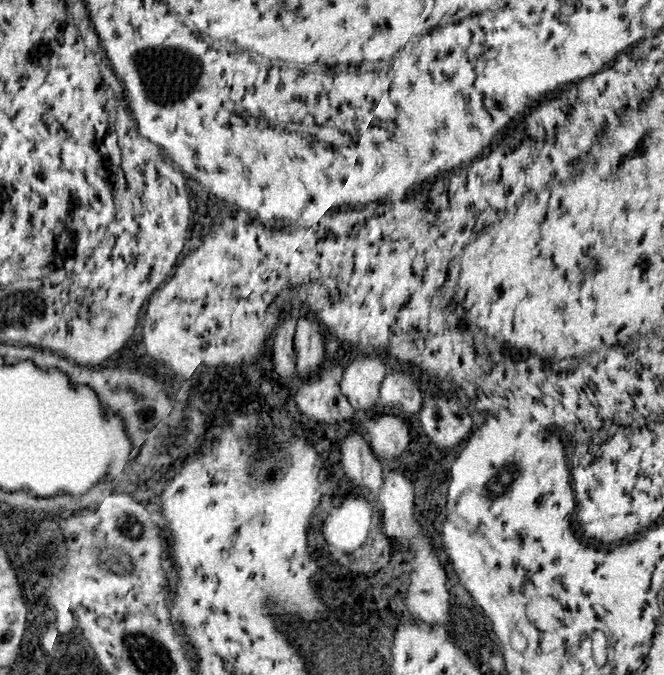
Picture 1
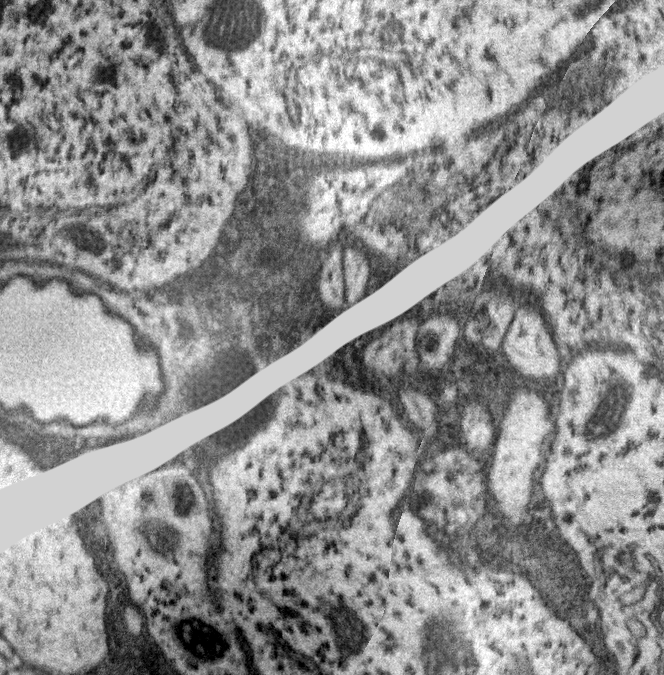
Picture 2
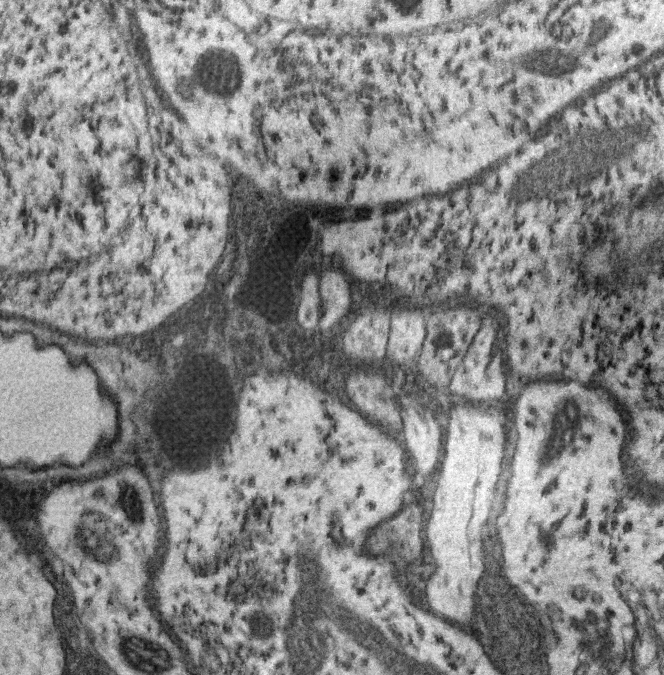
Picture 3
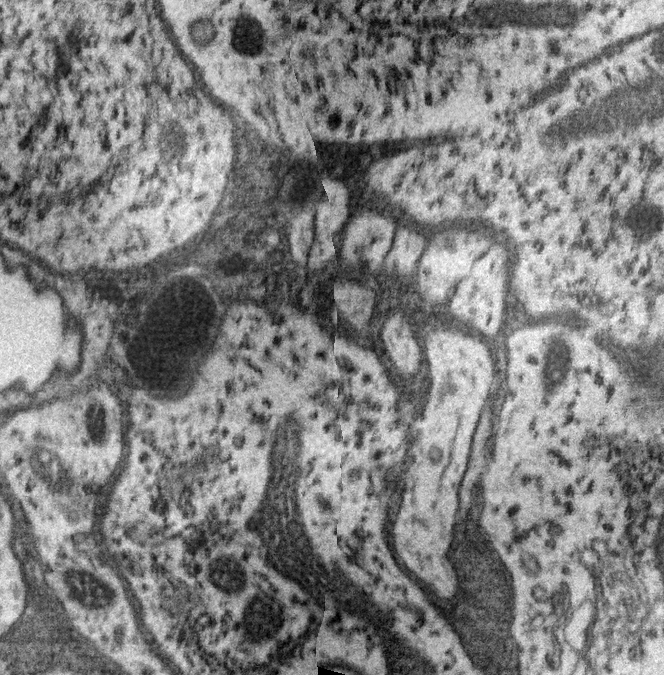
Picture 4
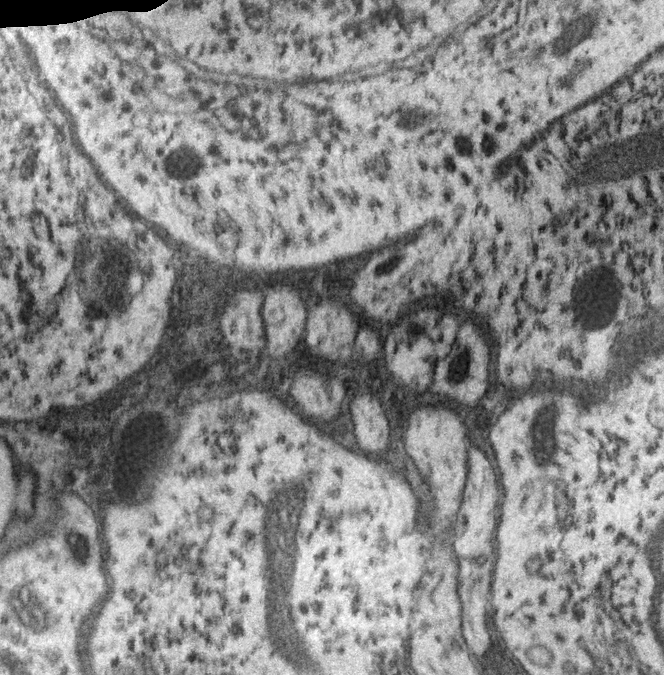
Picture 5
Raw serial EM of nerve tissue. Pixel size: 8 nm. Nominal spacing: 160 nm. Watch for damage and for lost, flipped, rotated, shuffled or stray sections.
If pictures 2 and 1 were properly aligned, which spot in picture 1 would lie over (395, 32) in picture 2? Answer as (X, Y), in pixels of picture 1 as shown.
(336, 104)

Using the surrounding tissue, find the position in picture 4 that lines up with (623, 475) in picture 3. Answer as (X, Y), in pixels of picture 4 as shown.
(605, 437)

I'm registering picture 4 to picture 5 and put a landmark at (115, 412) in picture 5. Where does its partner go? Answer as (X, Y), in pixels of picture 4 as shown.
(142, 276)

